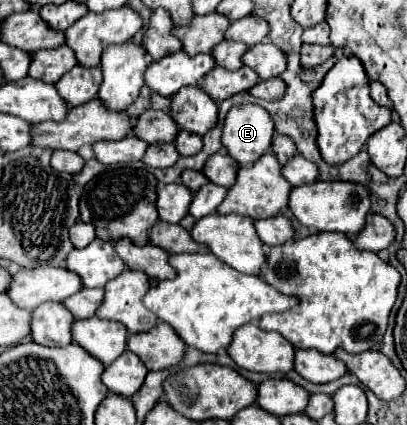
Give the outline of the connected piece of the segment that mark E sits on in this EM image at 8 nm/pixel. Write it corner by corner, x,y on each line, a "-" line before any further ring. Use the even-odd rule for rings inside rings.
233,106
223,122
223,146
241,168
251,166
271,148
273,132
273,120
261,106

